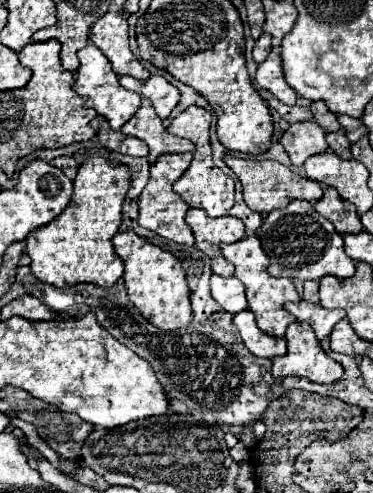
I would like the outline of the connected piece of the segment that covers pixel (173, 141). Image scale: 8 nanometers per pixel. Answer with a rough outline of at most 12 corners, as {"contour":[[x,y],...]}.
{"contour":[[148,98],[122,132],[148,144],[150,164],[160,154],[188,152],[190,140],[172,136]]}

